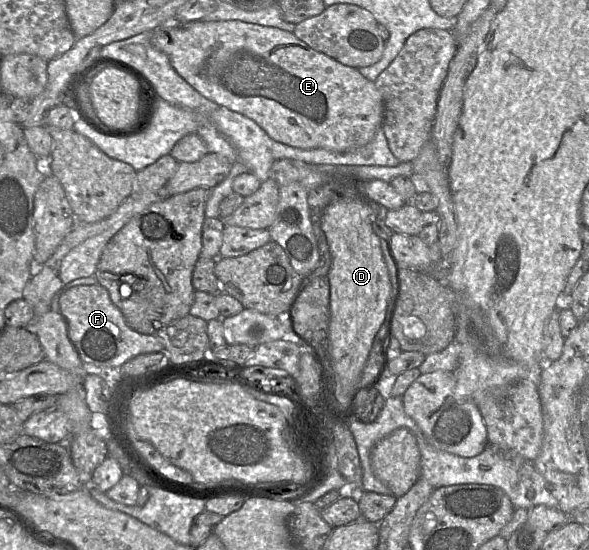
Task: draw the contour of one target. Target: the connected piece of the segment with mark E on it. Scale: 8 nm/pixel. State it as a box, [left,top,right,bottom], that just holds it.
[151,20,383,152]

